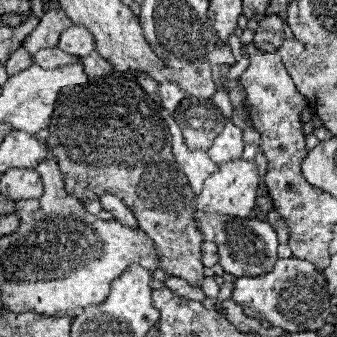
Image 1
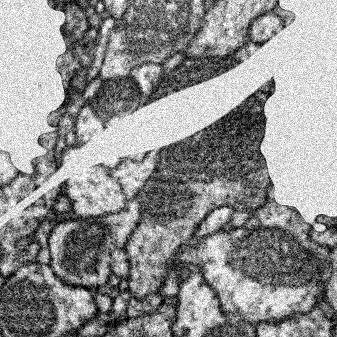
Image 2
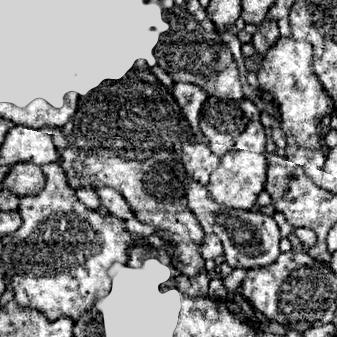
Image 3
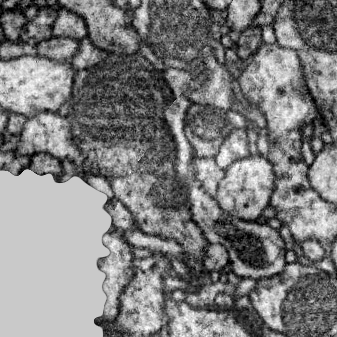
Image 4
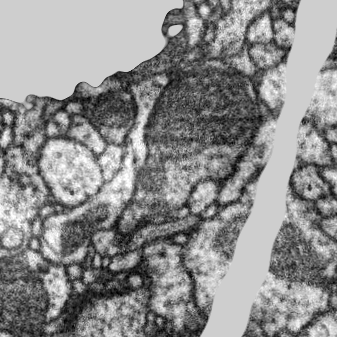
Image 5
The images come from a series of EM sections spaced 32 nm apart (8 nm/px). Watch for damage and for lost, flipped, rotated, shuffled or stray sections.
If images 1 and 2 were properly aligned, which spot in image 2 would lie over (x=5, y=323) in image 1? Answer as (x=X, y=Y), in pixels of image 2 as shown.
(x=319, y=324)

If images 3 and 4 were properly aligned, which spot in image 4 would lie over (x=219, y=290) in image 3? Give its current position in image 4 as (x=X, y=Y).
(x=225, y=303)

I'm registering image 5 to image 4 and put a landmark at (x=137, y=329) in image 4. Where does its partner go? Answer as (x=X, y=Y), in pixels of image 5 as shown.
(x=177, y=315)

